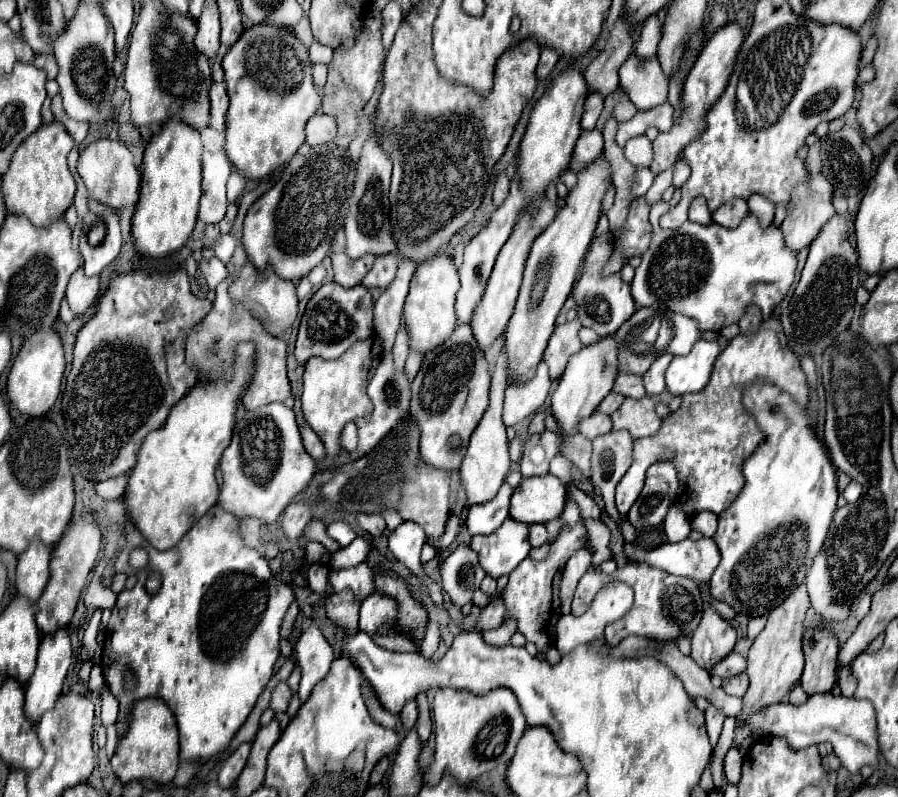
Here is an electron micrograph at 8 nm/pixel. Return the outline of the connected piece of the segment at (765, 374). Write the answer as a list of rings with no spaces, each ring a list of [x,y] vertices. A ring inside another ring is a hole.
[[[777,320],[763,322],[755,334],[735,336],[727,348],[719,354],[709,384],[695,394],[685,394],[681,406],[663,418],[663,426],[655,436],[637,438],[633,446],[633,464],[627,474],[617,484],[617,510],[627,516],[629,508],[641,494],[645,484],[645,472],[651,464],[669,458],[679,476],[679,490],[675,494],[675,504],[693,518],[701,510],[711,510],[715,514],[723,512],[741,492],[743,462],[755,452],[755,448],[765,440],[757,420],[745,410],[741,402],[743,388],[755,380],[763,380],[783,388],[801,408],[809,404],[809,388],[805,374],[801,370],[799,358],[787,344],[787,336]]]

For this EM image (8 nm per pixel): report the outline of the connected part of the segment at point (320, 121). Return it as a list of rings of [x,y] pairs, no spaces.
[[[319,112],[307,122],[307,140],[305,142],[309,146],[331,142],[335,136],[337,136],[337,120],[335,120],[335,116]]]

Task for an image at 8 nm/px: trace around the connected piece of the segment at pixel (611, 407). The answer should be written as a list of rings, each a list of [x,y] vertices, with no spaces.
[[[611,392],[611,394],[607,394],[605,400],[599,404],[597,412],[609,412],[609,414],[613,414],[613,412],[623,404],[623,400],[625,400],[623,394],[615,394],[615,392]]]

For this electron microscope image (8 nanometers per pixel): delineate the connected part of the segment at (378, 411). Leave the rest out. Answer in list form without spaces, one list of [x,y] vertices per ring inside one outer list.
[[[391,354],[389,356],[383,356],[375,376],[371,378],[369,382],[369,388],[367,388],[367,394],[373,402],[373,412],[369,416],[369,420],[361,418],[357,420],[357,430],[359,430],[359,446],[357,446],[357,454],[363,456],[367,452],[371,452],[375,448],[375,444],[393,428],[393,424],[397,424],[397,420],[401,420],[401,416],[407,414],[409,410],[409,400],[411,400],[411,386],[409,386],[409,380],[403,372],[397,372],[395,366],[393,366],[393,358]]]

